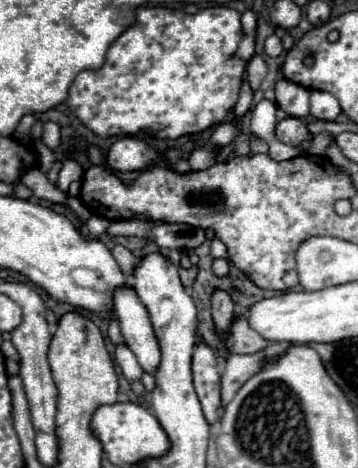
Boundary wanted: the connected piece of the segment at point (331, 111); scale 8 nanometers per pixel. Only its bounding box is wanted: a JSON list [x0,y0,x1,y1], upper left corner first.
[311,90,341,120]

